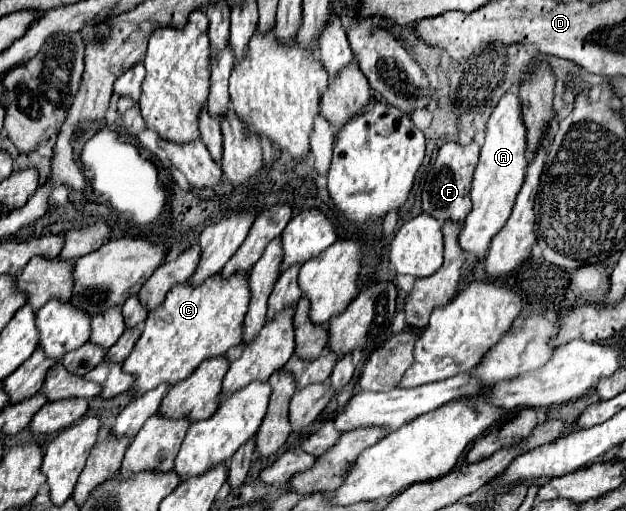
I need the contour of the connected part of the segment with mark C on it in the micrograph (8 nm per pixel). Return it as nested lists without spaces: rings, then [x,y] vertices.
[[[214,275],[200,287],[188,287],[188,283],[172,287],[166,301],[148,313],[142,335],[122,365],[122,371],[134,375],[132,397],[146,393],[160,383],[172,387],[188,379],[202,361],[222,357],[230,347],[240,345],[242,319],[248,311],[248,301],[250,291],[246,275],[234,275],[230,279],[220,279]]]

